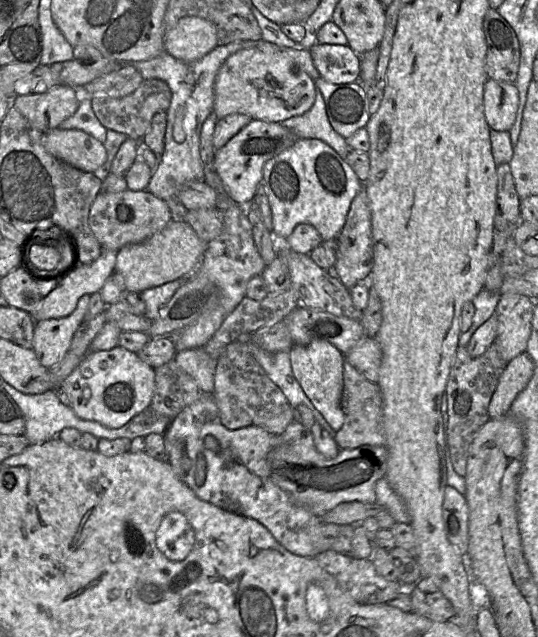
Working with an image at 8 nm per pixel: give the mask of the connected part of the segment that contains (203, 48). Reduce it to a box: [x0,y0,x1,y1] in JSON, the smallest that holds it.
[165,17,218,63]

